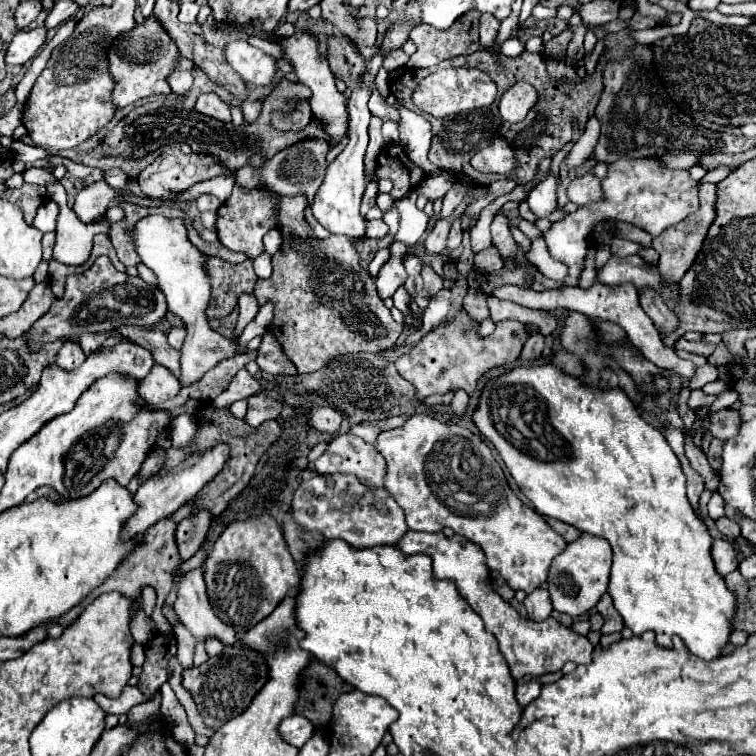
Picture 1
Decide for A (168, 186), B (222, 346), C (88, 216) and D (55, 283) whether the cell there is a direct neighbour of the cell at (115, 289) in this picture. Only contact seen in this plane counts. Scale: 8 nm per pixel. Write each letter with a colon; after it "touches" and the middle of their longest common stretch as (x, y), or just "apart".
A: apart
B: touches (165, 298)
C: apart
D: touches (64, 287)

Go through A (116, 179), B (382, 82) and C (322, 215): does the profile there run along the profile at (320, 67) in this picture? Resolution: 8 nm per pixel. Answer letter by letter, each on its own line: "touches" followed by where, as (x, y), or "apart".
A: apart
B: apart
C: touches (347, 119)

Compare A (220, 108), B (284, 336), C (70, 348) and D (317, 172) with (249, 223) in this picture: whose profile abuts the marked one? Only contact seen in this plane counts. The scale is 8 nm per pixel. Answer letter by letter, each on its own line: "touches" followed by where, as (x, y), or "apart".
A: apart
B: touches (276, 209)
C: apart
D: touches (246, 187)

